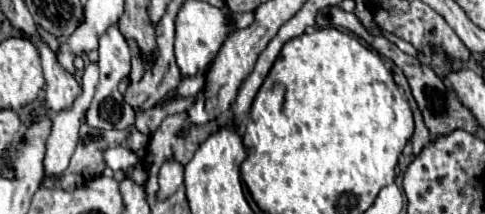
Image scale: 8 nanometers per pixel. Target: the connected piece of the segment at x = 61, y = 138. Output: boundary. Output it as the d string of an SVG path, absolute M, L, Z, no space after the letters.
M89 64L83 72L83 92L73 102L69 110L53 114L53 128L47 140L47 154L45 154L45 172L59 176L73 156L73 148L77 146L77 136L81 128L81 116L87 112L93 92L99 80L99 66Z

